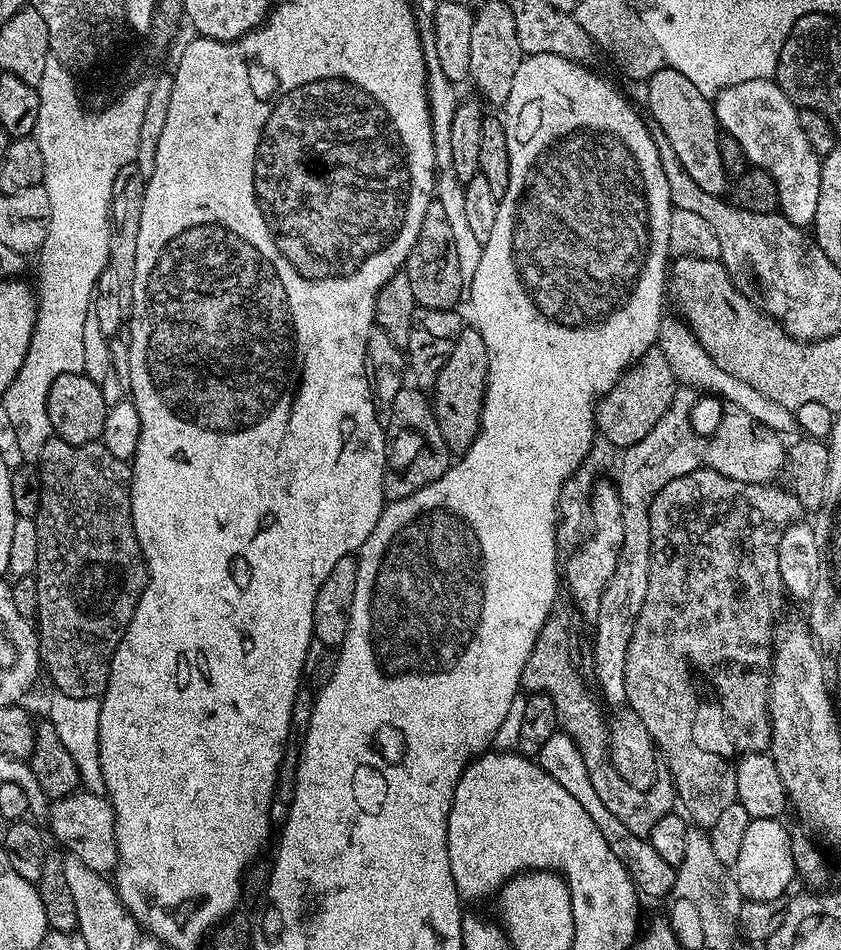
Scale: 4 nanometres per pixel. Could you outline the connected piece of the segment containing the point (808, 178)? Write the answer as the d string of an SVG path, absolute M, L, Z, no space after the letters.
M775 79L738 82L723 88L714 97L716 123L723 135L738 141L749 165L766 170L778 186L779 213L796 228L811 229L816 223L818 198L822 190L822 158L810 146L802 126L798 126L798 109L786 98Z

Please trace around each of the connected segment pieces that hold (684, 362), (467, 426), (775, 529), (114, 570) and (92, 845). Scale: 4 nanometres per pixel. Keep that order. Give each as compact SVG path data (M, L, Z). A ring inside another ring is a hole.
M663 317L660 321L660 331L657 337L657 345L660 352L666 354L666 360L670 364L670 370L673 371L676 381L679 385L687 388L693 388L697 392L704 394L708 392L724 398L727 405L740 408L750 414L757 423L765 425L777 435L793 435L797 431L795 413L784 406L774 402L773 399L766 398L764 394L755 390L748 382L733 376L722 370L713 359L706 354L706 350L697 342L691 328L685 324L679 317Z
M465 326L462 334L450 350L450 358L436 376L436 387L431 393L432 409L436 411L438 430L446 438L449 453L462 454L474 442L480 431L480 406L484 398L484 387L488 384L488 351L482 334L474 326Z
M701 466L698 470L694 470L682 478L674 478L674 482L662 486L662 490L658 490L658 494L653 498L652 505L648 511L650 534L652 535L652 573L650 574L650 586L646 586L646 602L642 602L642 614L638 614L638 622L634 626L634 634L630 638L630 650L626 650L626 704L631 712L638 714L638 718L642 718L642 726L646 726L650 738L655 742L657 753L666 761L666 771L672 775L672 785L676 787L676 795L682 808L684 804L685 809L683 808L683 811L686 813L687 819L693 825L705 830L711 828L713 822L725 812L726 806L737 803L736 765L734 761L746 752L764 752L772 742L772 723L768 717L768 681L772 666L772 642L774 639L774 623L772 624L772 619L776 616L776 595L781 595L784 592L784 583L778 570L778 544L782 542L782 534L785 530L791 524L797 523L801 519L800 515L802 515L802 509L796 495L791 490L784 489L783 492L782 489L776 487L772 484L738 482L734 478L726 478L726 474L718 474L713 468Z
M51 438L42 446L38 459L40 481L42 482L42 502L38 514L34 517L38 530L38 562L36 563L35 578L38 598L35 623L38 625L40 637L40 657L46 676L53 680L55 691L70 694L70 698L103 697L108 685L110 666L114 658L114 650L118 650L118 642L126 634L126 626L130 626L130 618L134 618L134 610L148 585L148 564L144 560L144 551L140 549L138 538L134 534L132 521L132 469L129 461L116 458L110 454L104 443L71 444L59 438Z
M77 790L60 800L51 801L46 813L47 831L56 835L56 840L71 855L77 856L90 870L112 874L118 862L116 845L116 812L107 795L99 796L83 790Z

